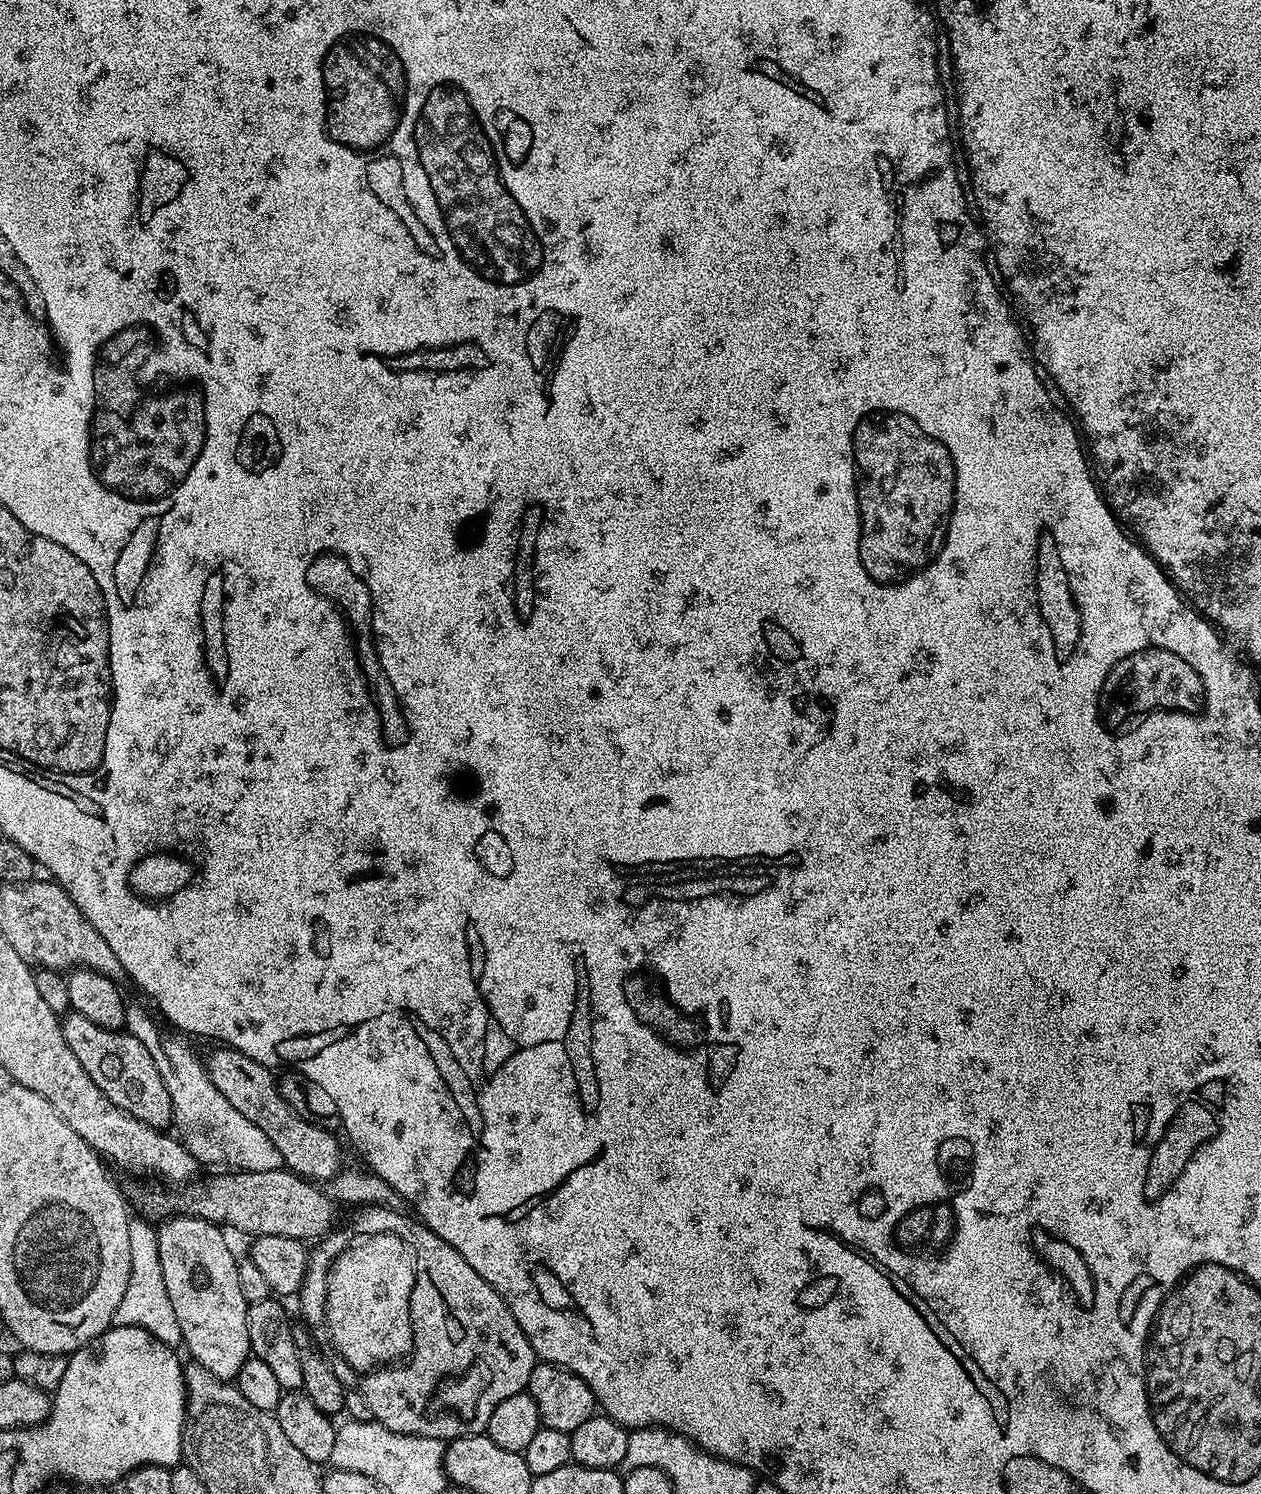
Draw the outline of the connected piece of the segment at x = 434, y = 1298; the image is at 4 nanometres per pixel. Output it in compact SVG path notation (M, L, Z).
M364 1206L359 1212L362 1223L383 1226L405 1240L416 1255L416 1277L410 1294L413 1349L406 1362L399 1366L384 1366L359 1377L358 1391L370 1405L372 1419L386 1426L386 1430L441 1442L487 1433L490 1414L494 1414L495 1408L506 1402L506 1398L514 1398L514 1394L527 1389L530 1374L538 1363L522 1326L518 1326L506 1302L502 1302L499 1294L480 1277L478 1270L474 1270L450 1242L438 1238L438 1234L431 1232L419 1219L383 1206Z

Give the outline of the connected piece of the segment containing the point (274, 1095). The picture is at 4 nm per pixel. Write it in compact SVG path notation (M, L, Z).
M216 1046L206 1059L206 1067L210 1082L226 1094L240 1114L245 1115L262 1130L274 1148L278 1150L283 1167L295 1172L313 1182L324 1182L332 1176L332 1171L340 1164L342 1152L340 1144L333 1131L302 1119L293 1112L284 1099L281 1098L279 1085L271 1069L263 1064L247 1058L236 1048Z

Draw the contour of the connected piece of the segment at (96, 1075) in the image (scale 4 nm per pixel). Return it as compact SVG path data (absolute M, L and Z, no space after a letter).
M74 1011L63 1017L60 1029L62 1038L66 1038L66 1046L70 1046L70 1054L82 1062L82 1070L90 1074L94 1086L98 1086L98 1090L102 1090L114 1106L126 1110L126 1114L151 1128L164 1130L173 1123L166 1082L162 1082L162 1074L158 1074L158 1066L154 1066L154 1058L150 1058L146 1046L142 1046L138 1038L131 1036L127 1030L115 1032L94 1026L94 1022Z

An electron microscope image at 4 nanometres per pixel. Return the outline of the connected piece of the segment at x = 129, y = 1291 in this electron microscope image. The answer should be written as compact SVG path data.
M144 1218L129 1219L130 1230L130 1282L126 1282L126 1294L118 1302L116 1324L144 1328L160 1344L179 1345L182 1341L182 1330L178 1318L174 1318L174 1306L170 1306L170 1294L166 1294L166 1278L162 1278L162 1258L158 1254L158 1231L151 1228Z

